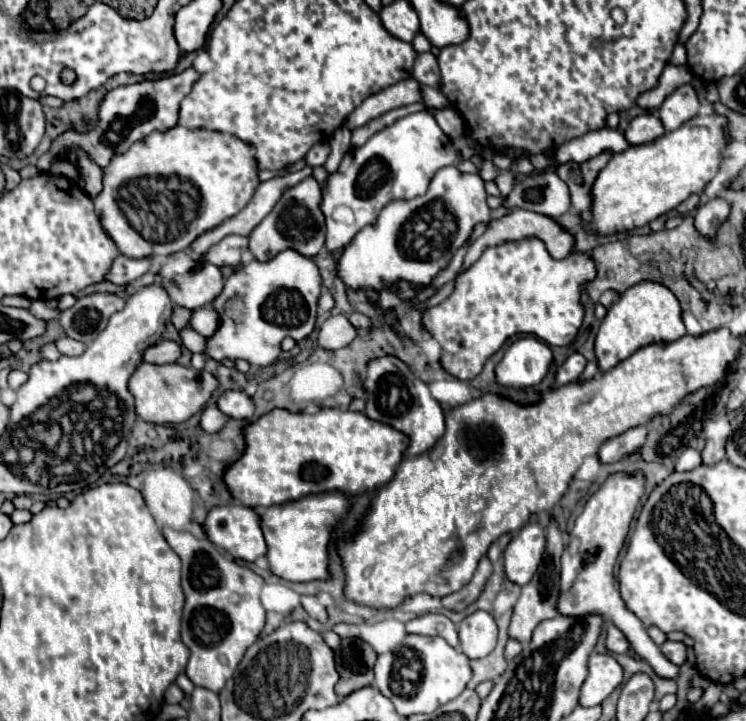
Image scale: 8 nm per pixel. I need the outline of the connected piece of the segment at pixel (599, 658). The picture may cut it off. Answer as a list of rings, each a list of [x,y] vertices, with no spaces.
[[[592,653],[588,659],[588,677],[580,691],[580,705],[600,705],[624,679],[622,665],[608,653]]]

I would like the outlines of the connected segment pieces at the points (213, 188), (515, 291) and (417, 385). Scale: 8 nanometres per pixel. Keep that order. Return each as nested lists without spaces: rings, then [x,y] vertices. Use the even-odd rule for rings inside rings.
[[[174,125],[168,133],[152,133],[148,141],[114,157],[112,165],[104,169],[104,189],[94,205],[102,229],[120,253],[126,257],[166,257],[188,249],[198,235],[236,215],[252,199],[258,183],[250,145],[216,131],[190,131]],[[172,175],[192,183],[194,189],[182,189],[176,193],[176,201],[162,201],[162,211],[156,215],[156,177],[170,179]]]
[[[538,239],[488,247],[482,257],[458,277],[456,291],[422,317],[426,329],[442,347],[442,365],[462,381],[474,379],[490,355],[516,333],[532,333],[548,345],[570,345],[584,317],[580,287],[596,275],[588,253],[552,259]]]
[[[396,357],[374,359],[368,365],[366,377],[366,415],[374,421],[388,423],[390,427],[408,435],[410,445],[404,455],[418,455],[424,449],[430,449],[444,435],[444,413],[438,401],[430,395],[426,383],[414,377],[414,373]],[[386,365],[386,367],[384,367]]]

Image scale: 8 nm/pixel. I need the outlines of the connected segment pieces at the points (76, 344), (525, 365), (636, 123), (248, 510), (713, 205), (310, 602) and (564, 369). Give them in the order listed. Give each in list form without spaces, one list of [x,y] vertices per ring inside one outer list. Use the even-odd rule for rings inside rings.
[[[70,337],[58,339],[58,341],[56,341],[56,347],[58,347],[58,351],[60,351],[62,355],[80,355],[80,353],[86,349],[84,343],[80,343],[80,341],[76,341],[76,339],[70,339]]]
[[[536,337],[516,339],[496,365],[496,381],[500,385],[530,387],[538,385],[552,363],[550,347]]]
[[[656,111],[632,119],[630,125],[628,125],[628,129],[624,131],[626,141],[630,145],[652,143],[658,137],[662,137],[664,133],[666,133],[666,129],[664,129],[664,125],[660,125],[660,117],[656,117]]]
[[[232,503],[232,505],[222,505],[222,507],[214,507],[210,509],[204,529],[208,533],[208,537],[212,539],[212,543],[216,543],[218,547],[226,549],[232,557],[242,559],[242,561],[256,561],[258,557],[266,555],[268,545],[264,541],[264,533],[262,533],[262,521],[260,515],[252,509],[252,507],[244,507],[240,503]]]
[[[712,199],[696,209],[694,227],[706,241],[714,241],[718,229],[728,219],[728,213],[730,213],[730,205],[724,199]]]
[[[302,597],[302,607],[318,621],[326,621],[326,607],[318,603],[314,597]]]
[[[572,353],[564,365],[558,367],[556,371],[556,383],[558,385],[564,385],[564,383],[572,383],[572,381],[578,381],[582,371],[586,367],[586,357],[580,355],[580,353]]]

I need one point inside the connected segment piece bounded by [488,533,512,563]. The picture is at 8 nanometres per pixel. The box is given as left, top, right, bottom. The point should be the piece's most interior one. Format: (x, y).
(497, 547)

